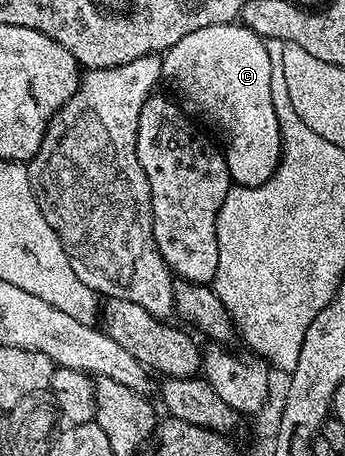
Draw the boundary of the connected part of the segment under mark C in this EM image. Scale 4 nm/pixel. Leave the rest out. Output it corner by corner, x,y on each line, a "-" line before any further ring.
236,21
206,25
206,29
186,33
182,41
163,52
160,73
165,80
169,79
176,86
177,93
181,95
179,98
189,108
192,106
210,126
224,131
222,150
235,186
257,187
273,175
280,163
280,156
284,153
284,138
280,136
278,113
270,97
272,66
270,53
266,53
265,40

